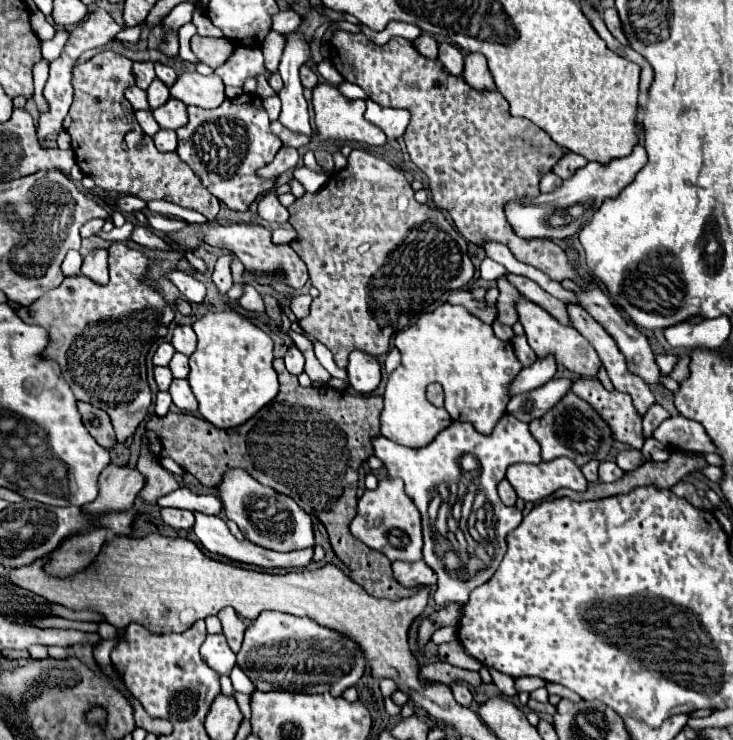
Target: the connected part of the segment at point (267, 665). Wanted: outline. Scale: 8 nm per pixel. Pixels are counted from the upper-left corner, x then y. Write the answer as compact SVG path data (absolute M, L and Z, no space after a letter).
M264 612L246 630L242 650L238 652L238 666L262 692L330 692L340 696L342 690L354 686L362 678L366 670L366 658L354 640L332 628L320 626L312 618Z

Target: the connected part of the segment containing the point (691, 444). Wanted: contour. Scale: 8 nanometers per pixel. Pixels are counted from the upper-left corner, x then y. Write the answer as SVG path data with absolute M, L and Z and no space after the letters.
M674 416L662 422L654 434L658 442L674 450L688 450L688 452L716 452L716 446L708 438L702 424L688 420L684 416Z

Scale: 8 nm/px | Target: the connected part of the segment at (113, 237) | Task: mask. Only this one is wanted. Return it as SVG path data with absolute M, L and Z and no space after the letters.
M126 222L122 227L114 227L110 232L104 232L103 230L97 233L97 236L111 242L122 242L129 240L129 236L134 229L135 224L132 222Z

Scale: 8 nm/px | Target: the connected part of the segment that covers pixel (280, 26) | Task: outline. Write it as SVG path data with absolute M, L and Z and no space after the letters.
M280 10L278 14L274 14L272 20L272 30L278 34L288 34L292 30L298 30L302 26L302 16L294 10Z

